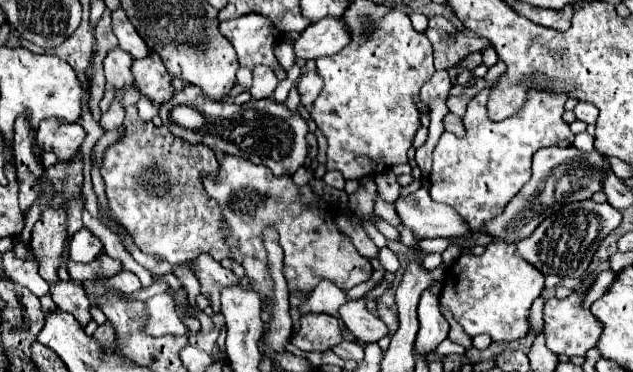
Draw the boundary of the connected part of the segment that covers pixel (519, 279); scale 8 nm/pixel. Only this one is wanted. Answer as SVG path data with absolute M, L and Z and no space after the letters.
M492 242L482 256L462 254L446 272L440 304L450 308L468 336L490 334L494 342L512 342L530 332L530 306L544 290L544 276L516 254L514 244Z

